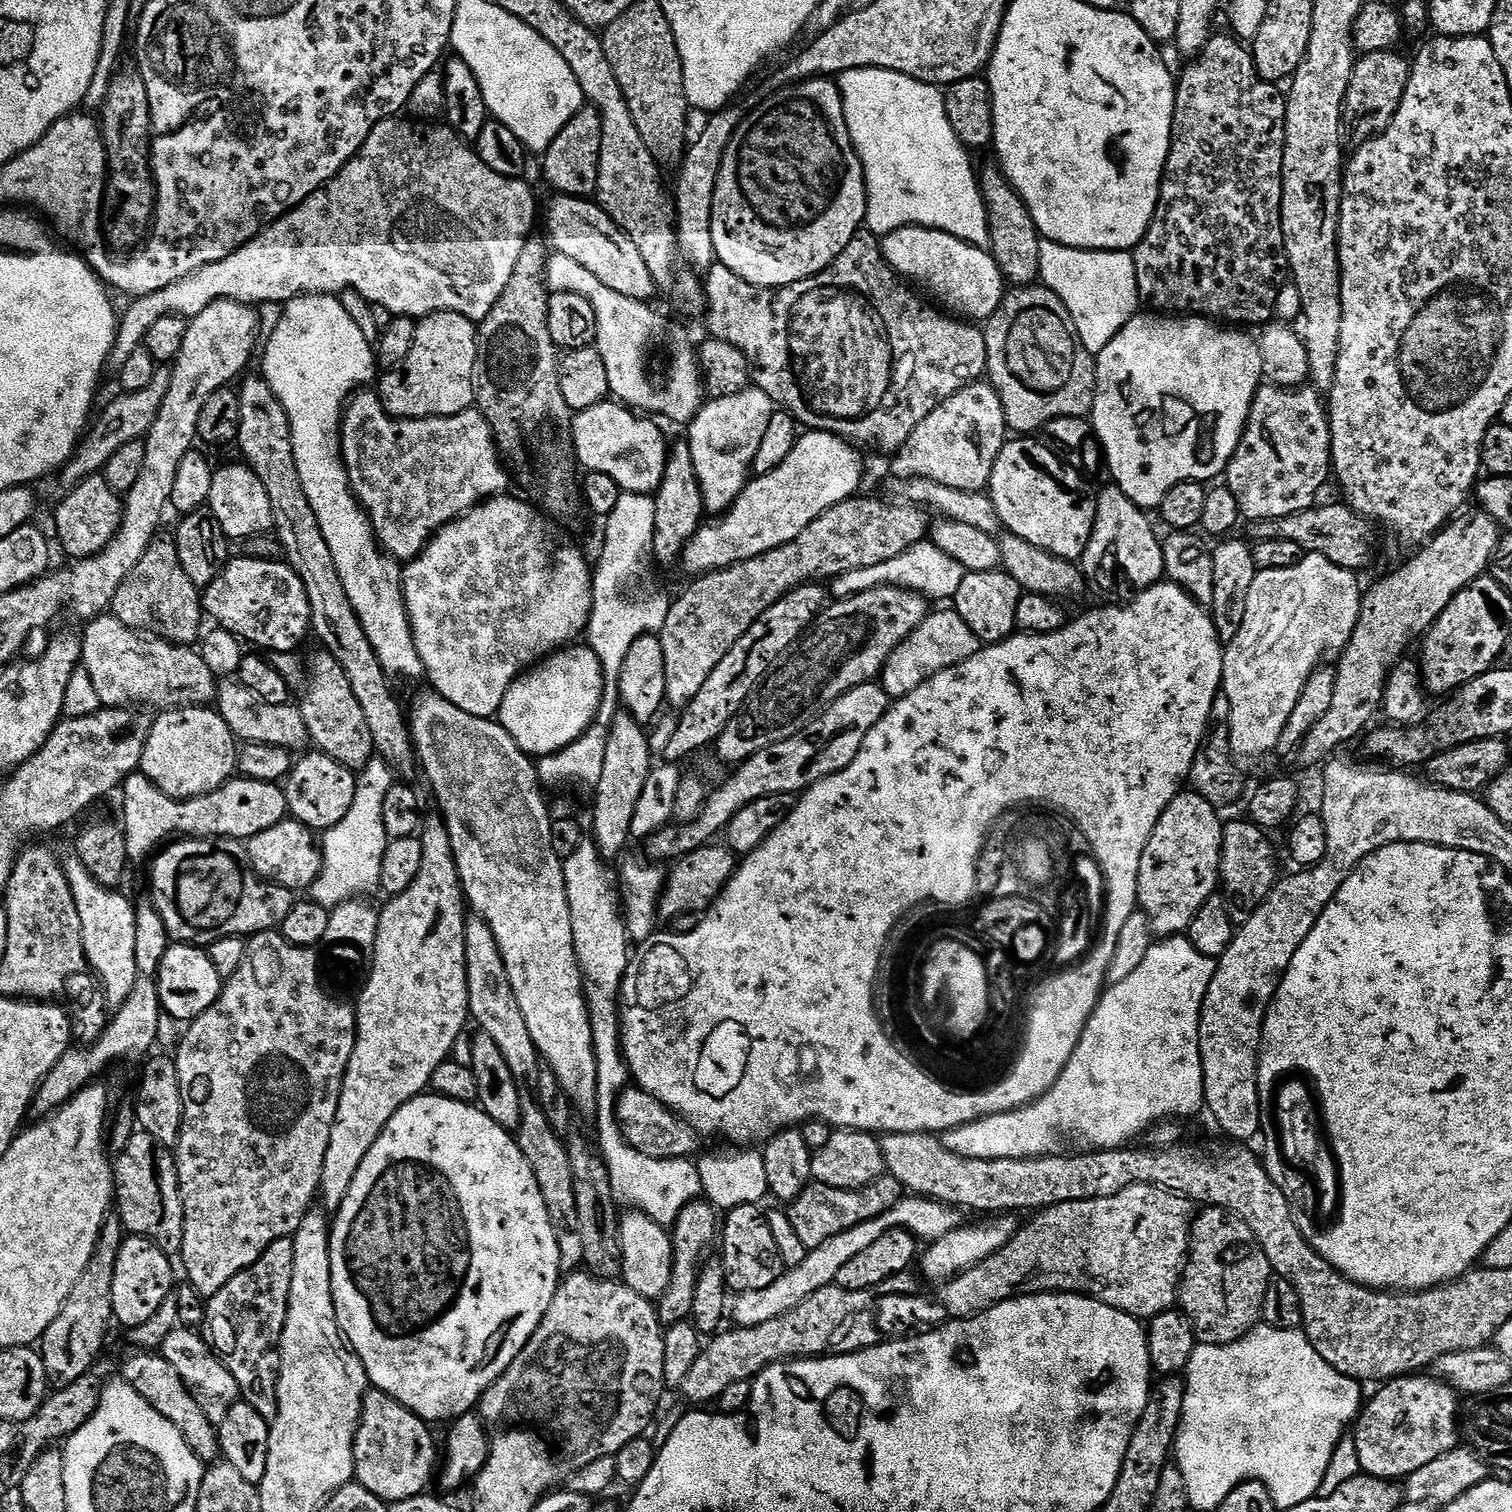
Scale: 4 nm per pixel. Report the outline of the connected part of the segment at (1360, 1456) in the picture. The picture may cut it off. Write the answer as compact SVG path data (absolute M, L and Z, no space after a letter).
M1405 1374L1395 1377L1383 1385L1384 1388L1372 1401L1363 1405L1362 1411L1355 1421L1354 1432L1356 1428L1356 1460L1360 1463L1359 1471L1369 1476L1377 1476L1379 1480L1387 1480L1389 1482L1400 1482L1405 1478L1412 1476L1414 1470L1420 1470L1422 1466L1426 1466L1426 1462L1430 1462L1434 1458L1438 1458L1442 1454L1452 1451L1458 1444L1458 1393L1451 1384L1445 1383L1435 1375L1418 1376L1422 1374Z

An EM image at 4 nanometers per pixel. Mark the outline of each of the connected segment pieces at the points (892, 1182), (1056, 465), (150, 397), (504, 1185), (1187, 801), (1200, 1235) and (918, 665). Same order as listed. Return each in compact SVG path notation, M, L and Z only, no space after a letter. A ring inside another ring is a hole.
M887 1174L879 1176L877 1180L859 1190L842 1190L812 1182L802 1190L802 1194L798 1194L796 1200L787 1205L786 1211L790 1226L794 1226L798 1238L802 1238L802 1242L811 1250L822 1246L826 1238L834 1238L834 1234L850 1230L850 1226L856 1226L858 1222L866 1222L882 1215L894 1207L905 1192L906 1189L898 1182L898 1178Z
M1012 439L1005 443L1004 449L998 454L990 481L990 495L998 510L1001 525L1011 535L1026 538L1026 542L1058 558L1073 562L1079 561L1090 542L1090 534L1096 521L1096 502L1093 493L1088 493L1088 488L1084 485L1083 478L1080 477L1081 473L1059 460L1039 439Z
M168 366L157 367L154 378L143 390L134 390L117 395L117 400L112 400L104 408L104 413L91 425L90 431L80 442L78 461L80 460L81 477L99 473L110 462L110 457L126 442L143 440L147 436L154 418L158 418L158 410L163 409L163 398L170 389L172 369Z
M421 1094L403 1104L394 1118L390 1118L382 1134L378 1134L366 1158L362 1158L362 1166L358 1166L354 1182L350 1182L350 1190L340 1211L331 1221L328 1249L336 1321L348 1347L362 1362L369 1385L375 1391L394 1398L425 1422L451 1422L479 1405L484 1391L508 1369L514 1358L518 1358L526 1342L530 1342L534 1330L538 1330L562 1279L558 1238L554 1234L538 1178L534 1178L534 1170L530 1162L526 1162L517 1137L509 1129L498 1126L498 1122L491 1120L475 1103L463 1104L461 1100L435 1094Z
M1191 790L1181 791L1166 806L1146 842L1142 862L1138 866L1139 911L1148 915L1157 937L1184 934L1193 927L1204 903L1213 899L1220 879L1220 851L1224 824L1217 805L1211 804Z
M1204 1206L1195 1213L1190 1233L1190 1251L1186 1257L1178 1289L1178 1304L1190 1318L1196 1339L1202 1344L1232 1344L1261 1323L1268 1285L1274 1279L1272 1264L1266 1258L1258 1238L1235 1212L1224 1206Z
M955 610L948 612L933 611L912 631L890 654L882 673L882 686L888 691L889 697L899 698L918 690L922 682L926 682L934 674L946 670L963 660L969 660L974 653L980 651L982 642L966 626L966 622Z

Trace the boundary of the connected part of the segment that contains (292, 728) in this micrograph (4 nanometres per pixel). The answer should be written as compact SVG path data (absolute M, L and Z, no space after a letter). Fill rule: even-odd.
M224 678L219 681L214 704L221 718L226 722L226 726L230 726L232 735L236 737L237 741L278 746L288 749L293 754L309 747L306 722L295 703L266 702L266 698L254 694L254 690L250 690L245 684L240 683L239 679Z

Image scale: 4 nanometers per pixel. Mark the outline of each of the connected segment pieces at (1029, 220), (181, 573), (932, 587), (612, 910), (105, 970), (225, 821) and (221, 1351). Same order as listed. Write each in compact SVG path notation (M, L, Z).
M988 192L985 195L988 210L988 232L990 233L990 251L996 259L1005 281L1012 286L1032 286L1040 280L1040 242L1041 235L1036 229L1034 218L1022 202L1017 192Z
M171 539L153 540L146 554L142 554L138 566L134 566L122 586L118 586L110 612L126 626L138 628L141 632L152 632L171 644L192 646L201 639L202 592L182 568L178 550Z
M930 542L913 543L898 558L890 558L890 562L878 562L878 566L866 566L862 570L850 570L846 574L835 577L830 584L830 592L836 600L845 600L847 596L857 596L866 590L875 588L909 588L912 592L921 592L924 596L936 600L951 601L958 594L958 586L962 586L964 567L950 554L944 554Z
M592 842L581 844L580 848L574 850L574 854L570 854L570 858L564 861L564 881L566 882L566 898L572 919L574 950L576 951L576 960L580 963L580 975L584 978L584 999L588 1002L588 1017L594 1034L594 1054L598 1062L598 1086L594 1090L597 1128L595 1131L598 1133L600 1153L604 1155L604 1161L610 1170L612 1196L615 1199L620 1199L622 1203L628 1204L624 1206L631 1206L635 1211L644 1212L650 1218L654 1218L654 1222L671 1226L685 1205L701 1195L700 1170L688 1158L661 1158L634 1150L626 1142L620 1129L620 1123L616 1121L616 1099L630 1084L628 1064L624 1061L624 1049L620 1043L620 1009L622 1007L620 990L624 986L624 975L630 959L630 947L628 948L630 937L628 925L624 923L622 915L618 872L615 867L612 869L608 864L611 863L601 856L595 843Z
M65 859L62 867L68 879L70 890L74 894L74 902L78 906L78 918L82 922L82 946L88 959L88 967L102 985L105 1001L119 1002L125 1000L130 996L130 990L134 990L134 982L138 978L138 962L134 958L134 946L138 935L136 908L123 896L123 891L103 888L97 882L96 877L88 873L88 867L81 860Z
M133 774L125 778L122 785L123 792L122 827L128 858L132 862L144 859L147 861L153 855L157 847L155 844L159 840L167 841L177 834L183 834L188 838L227 838L246 842L254 834L262 834L262 830L285 819L288 812L284 790L279 783L267 784L261 780L247 778L233 778L218 790L208 792L205 796L178 801L173 796L167 796L150 777Z
M285 1238L276 1240L268 1249L260 1253L258 1262L254 1262L246 1270L242 1270L218 1294L210 1297L206 1304L207 1339L213 1352L230 1370L234 1382L240 1387L243 1403L249 1404L266 1421L273 1421L278 1414L276 1391L280 1381L280 1339L284 1333L284 1323L288 1313L290 1298L290 1278L294 1274L294 1246L292 1240Z

